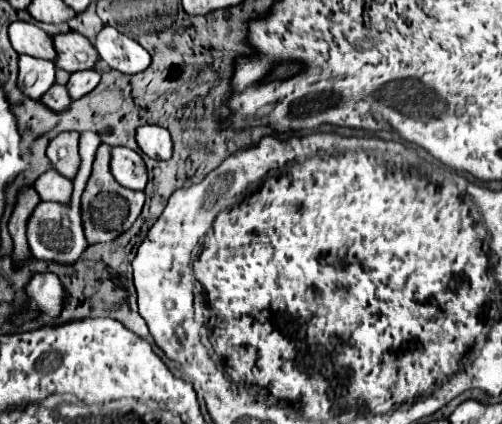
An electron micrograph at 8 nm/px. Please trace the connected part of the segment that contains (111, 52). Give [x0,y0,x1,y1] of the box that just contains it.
[94,25,152,75]

